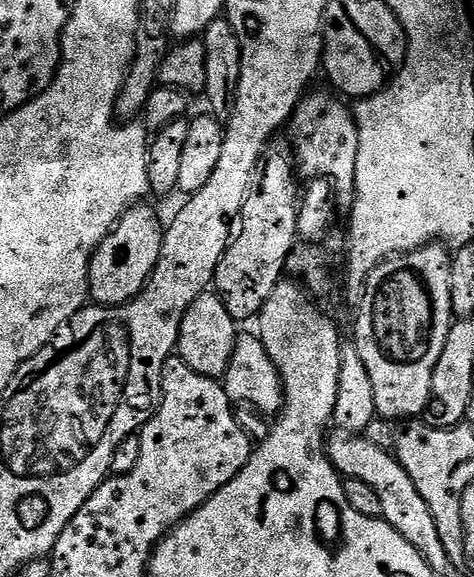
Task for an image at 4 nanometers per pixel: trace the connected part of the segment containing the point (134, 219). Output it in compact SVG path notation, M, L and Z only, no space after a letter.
M133 205L96 246L88 274L88 293L93 304L117 307L128 303L151 281L162 253L166 227L163 222L160 224L160 215L154 208L144 206L148 205Z

